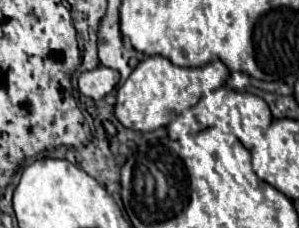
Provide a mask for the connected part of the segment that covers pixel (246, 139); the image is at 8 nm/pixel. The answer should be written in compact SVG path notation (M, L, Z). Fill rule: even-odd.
M226 87L216 89L216 91L208 93L208 95L204 95L188 113L182 113L182 115L184 117L178 119L178 123L170 123L168 125L168 135L170 137L174 137L178 133L176 129L184 129L182 131L182 135L184 135L184 133L198 133L198 131L202 131L206 127L222 127L222 129L228 129L230 133L234 133L242 141L242 145L246 149L252 149L254 143L266 133L266 129L272 123L272 113L270 113L266 101L262 101L256 95L238 93L238 91L226 89Z

